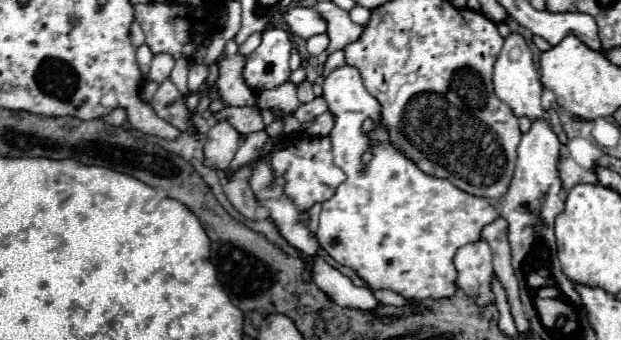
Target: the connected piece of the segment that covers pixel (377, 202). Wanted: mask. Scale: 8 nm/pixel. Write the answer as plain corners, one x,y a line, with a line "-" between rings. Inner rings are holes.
342,65
324,79
324,95
322,95
336,117
336,125
330,131
332,147
334,147
334,163
346,173
346,181
338,185
332,199
322,203
320,227
318,227
318,243
342,265
352,267
370,289
392,289
402,297
410,299
426,299
426,297
450,297
456,291
456,269
452,265
452,257
456,249
466,243
478,241
480,231
486,223
492,223
498,217
498,209
492,209
488,199
468,195
454,187
448,179
438,179
422,173
410,159
398,153
390,141
386,129
380,125
380,105
378,101
364,89
360,71
350,65
-
372,117
376,127
372,137
380,141
380,147
372,149
374,159
364,165
360,155
368,151
368,141
360,131
364,119

